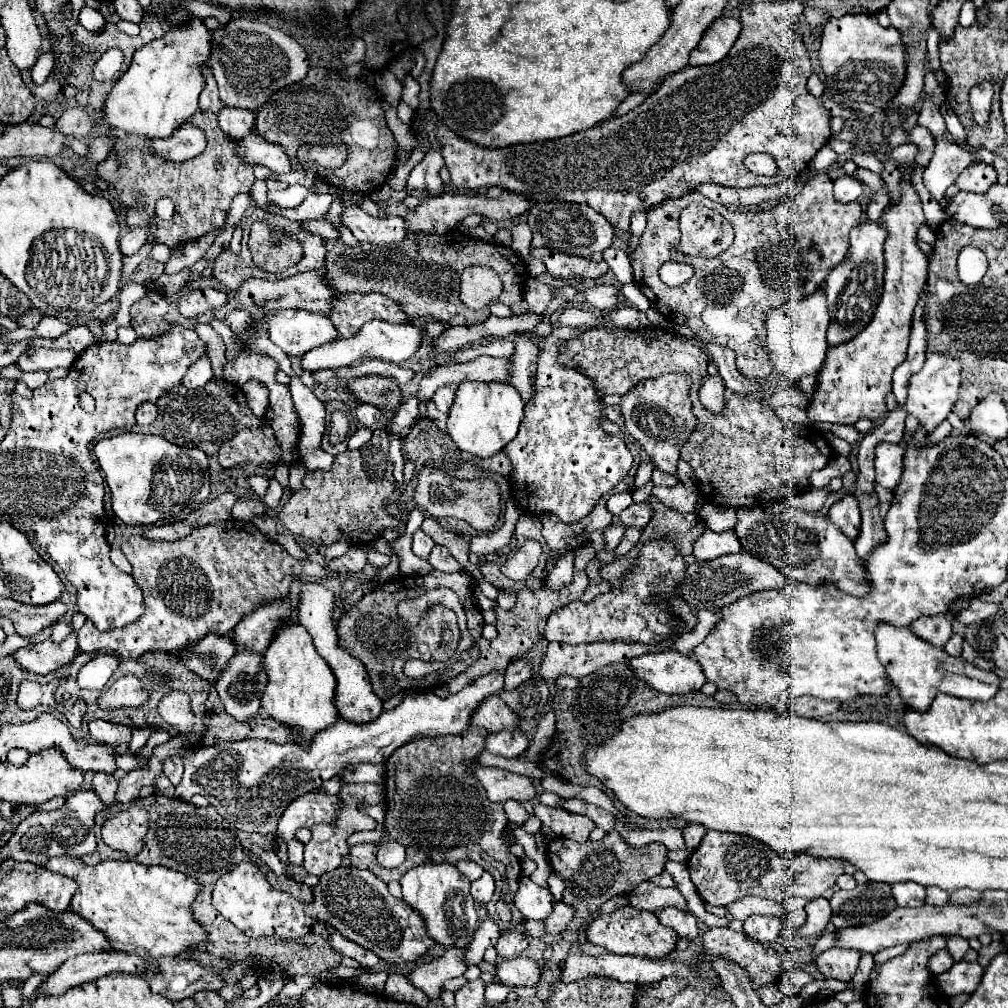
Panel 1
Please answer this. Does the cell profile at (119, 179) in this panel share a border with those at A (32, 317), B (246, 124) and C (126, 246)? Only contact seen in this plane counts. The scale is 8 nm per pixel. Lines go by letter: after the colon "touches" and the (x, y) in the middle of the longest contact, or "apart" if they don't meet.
A: apart
B: touches (223, 132)
C: touches (142, 228)

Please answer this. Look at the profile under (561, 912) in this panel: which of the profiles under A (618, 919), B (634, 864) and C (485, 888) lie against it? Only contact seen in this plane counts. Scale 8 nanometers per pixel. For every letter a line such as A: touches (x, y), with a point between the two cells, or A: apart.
A: apart
B: touches (573, 913)
C: apart

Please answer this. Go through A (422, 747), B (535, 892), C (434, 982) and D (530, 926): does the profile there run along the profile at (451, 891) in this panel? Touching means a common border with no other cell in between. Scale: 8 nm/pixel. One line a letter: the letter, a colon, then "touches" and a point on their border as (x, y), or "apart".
A: touches (426, 863)
B: apart
C: touches (457, 947)
D: apart

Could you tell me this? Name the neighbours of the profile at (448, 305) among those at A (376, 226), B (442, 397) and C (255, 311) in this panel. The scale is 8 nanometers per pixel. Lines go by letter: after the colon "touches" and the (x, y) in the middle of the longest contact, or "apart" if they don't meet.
A: touches (385, 243)
B: apart
C: touches (326, 281)

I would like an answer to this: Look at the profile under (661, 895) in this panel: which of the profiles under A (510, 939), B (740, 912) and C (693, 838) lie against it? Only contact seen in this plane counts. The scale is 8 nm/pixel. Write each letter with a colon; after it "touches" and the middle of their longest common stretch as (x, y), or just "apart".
A: apart
B: apart
C: apart

